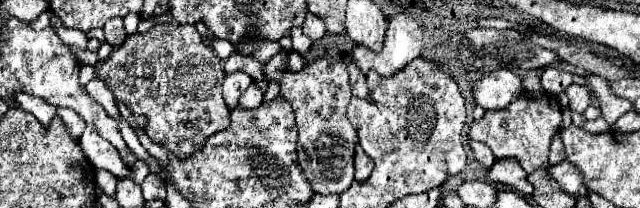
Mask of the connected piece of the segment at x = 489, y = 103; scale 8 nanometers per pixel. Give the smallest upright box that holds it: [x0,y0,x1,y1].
[473,70,523,110]

